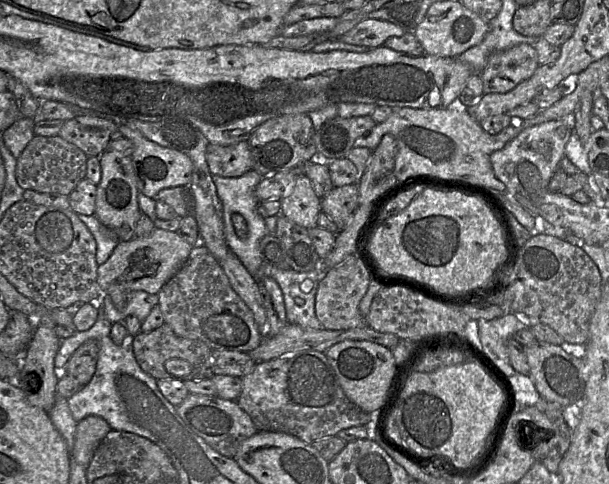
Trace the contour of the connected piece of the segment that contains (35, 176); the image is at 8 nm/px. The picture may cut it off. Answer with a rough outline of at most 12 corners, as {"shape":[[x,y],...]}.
{"shape":[[35,135],[17,159],[24,190],[68,196],[86,177],[81,149]]}

